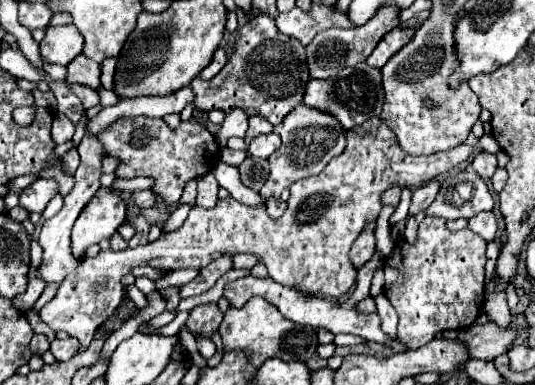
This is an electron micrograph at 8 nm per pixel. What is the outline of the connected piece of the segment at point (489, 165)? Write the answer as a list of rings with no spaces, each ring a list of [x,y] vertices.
[[[479,152],[479,154],[473,158],[471,166],[473,166],[473,170],[475,170],[483,180],[489,180],[489,178],[495,174],[495,170],[497,170],[497,158],[495,158],[495,154]]]

